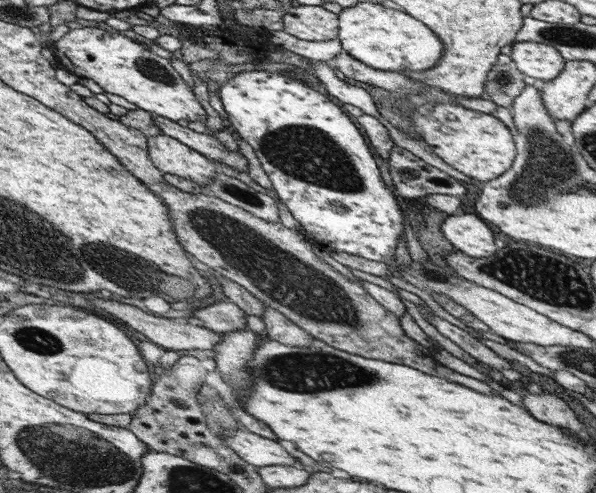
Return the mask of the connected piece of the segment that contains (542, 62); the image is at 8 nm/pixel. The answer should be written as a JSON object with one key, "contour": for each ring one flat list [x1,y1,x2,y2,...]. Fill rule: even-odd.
{"contour":[[531,41,513,43,510,57,521,74,533,77,539,83,555,79,565,63,557,48]]}

